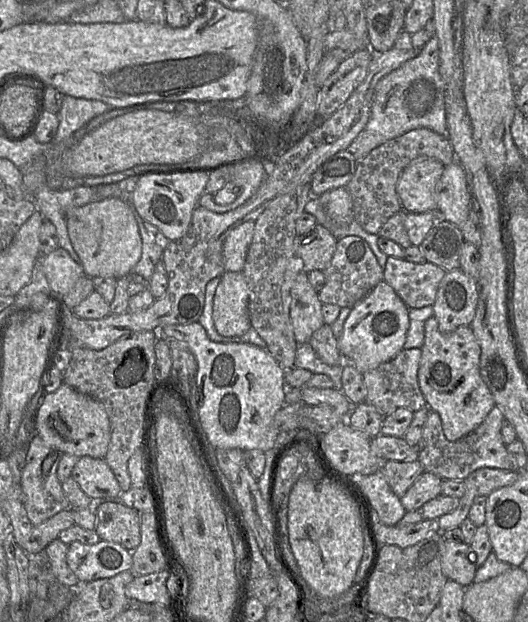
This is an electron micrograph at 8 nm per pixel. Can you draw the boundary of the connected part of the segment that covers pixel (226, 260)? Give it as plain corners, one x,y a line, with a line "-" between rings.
248,221
232,229
223,243
223,267
227,272
242,272
251,245
255,224

